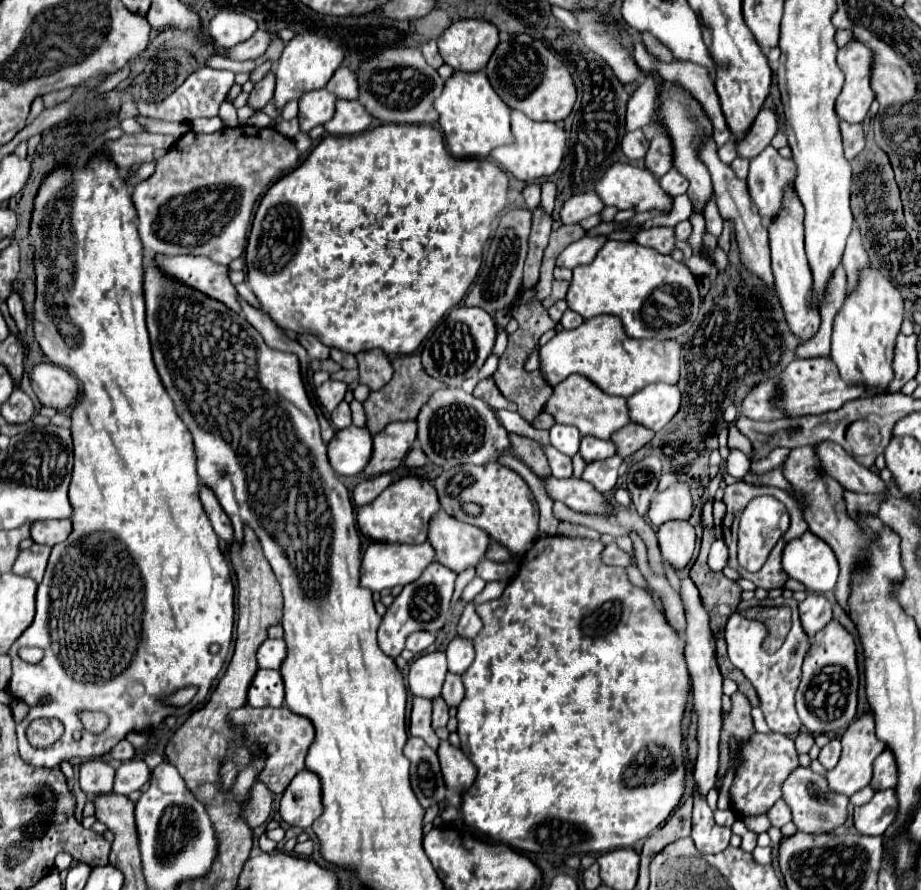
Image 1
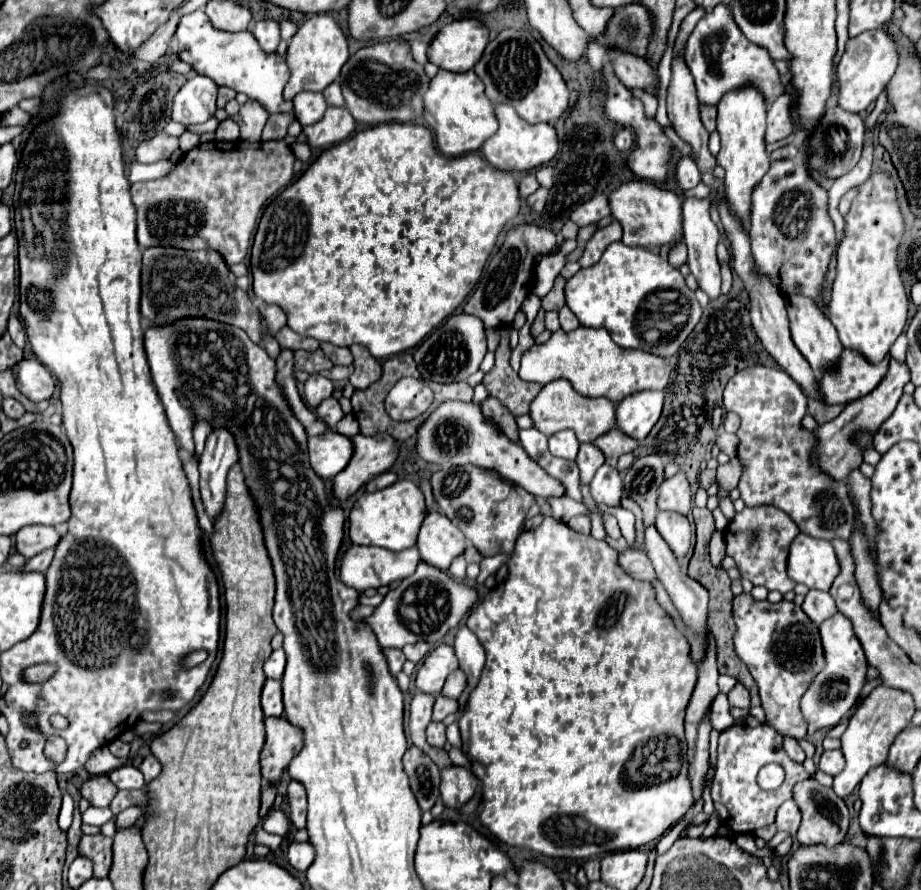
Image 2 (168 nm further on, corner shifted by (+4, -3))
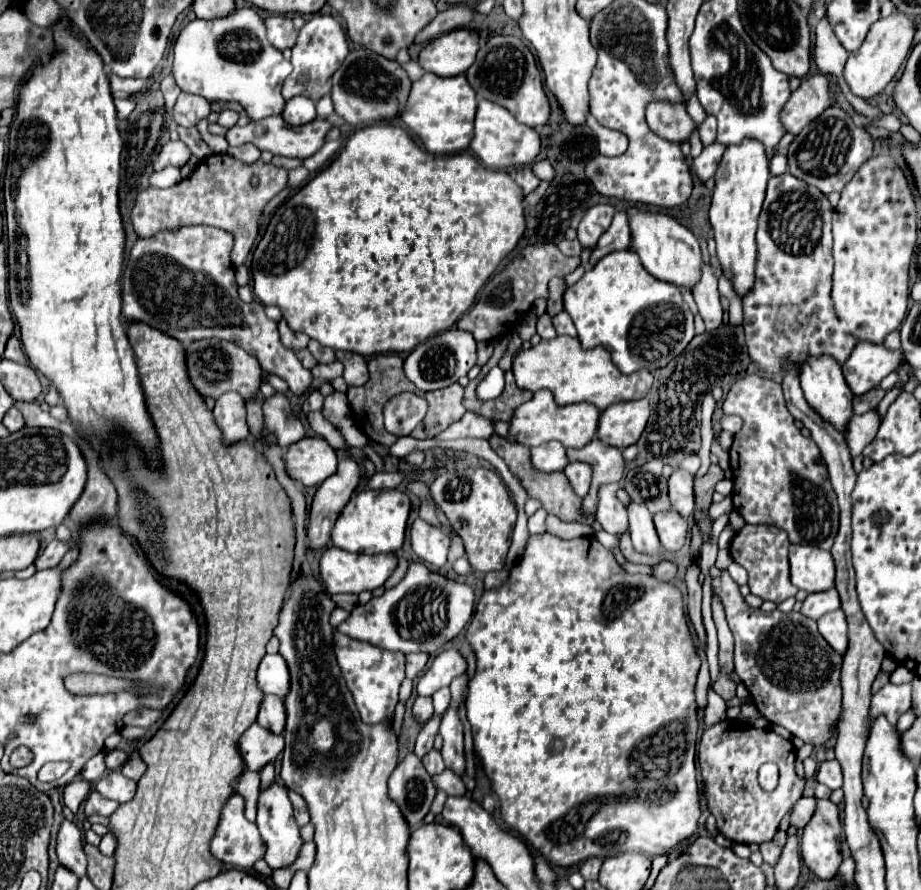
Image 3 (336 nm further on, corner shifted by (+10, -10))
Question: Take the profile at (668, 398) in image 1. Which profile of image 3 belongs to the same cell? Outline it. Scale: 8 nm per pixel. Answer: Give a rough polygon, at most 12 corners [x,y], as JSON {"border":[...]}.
{"border":[[649,399],[615,403],[601,413],[597,437],[635,445],[647,425]]}

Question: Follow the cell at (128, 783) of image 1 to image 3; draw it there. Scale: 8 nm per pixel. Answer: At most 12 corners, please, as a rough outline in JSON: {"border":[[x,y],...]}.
{"border":[[107,771],[95,785],[119,803],[133,799],[137,783],[119,771]]}

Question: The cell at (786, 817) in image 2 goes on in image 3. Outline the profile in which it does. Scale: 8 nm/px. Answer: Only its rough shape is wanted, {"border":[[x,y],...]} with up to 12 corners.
{"border":[[801,797],[791,811],[789,825],[805,827],[813,815],[815,797]]}

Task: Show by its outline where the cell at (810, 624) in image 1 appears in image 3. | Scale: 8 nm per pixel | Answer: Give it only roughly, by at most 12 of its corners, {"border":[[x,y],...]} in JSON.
{"border":[[837,589],[811,593],[801,613],[819,619],[841,607]]}

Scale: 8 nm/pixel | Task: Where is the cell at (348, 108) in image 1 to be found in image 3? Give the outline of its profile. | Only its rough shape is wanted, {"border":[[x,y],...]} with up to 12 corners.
{"border":[[281,115],[227,131],[229,145],[254,143],[285,157],[311,157],[335,127],[317,117],[291,127]]}

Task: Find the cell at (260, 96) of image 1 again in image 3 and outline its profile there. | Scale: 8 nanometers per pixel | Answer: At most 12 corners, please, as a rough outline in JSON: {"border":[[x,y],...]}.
{"border":[[253,143],[229,147],[227,153],[253,163],[261,151]]}

